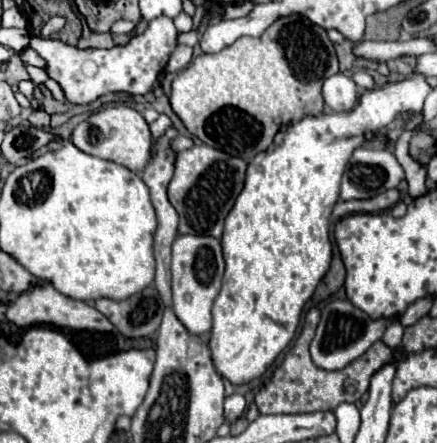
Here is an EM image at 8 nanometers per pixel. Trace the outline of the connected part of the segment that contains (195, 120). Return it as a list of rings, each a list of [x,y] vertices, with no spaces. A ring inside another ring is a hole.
[[[287,16],[279,18],[259,40],[245,36],[235,44],[227,46],[217,54],[197,56],[171,84],[171,108],[183,120],[187,130],[201,138],[207,146],[225,150],[227,154],[237,154],[247,162],[267,150],[275,134],[293,122],[303,120],[305,116],[317,116],[325,110],[321,96],[321,86],[329,76],[339,72],[337,56],[333,42],[327,38],[327,32],[319,26],[313,26],[307,18]]]

